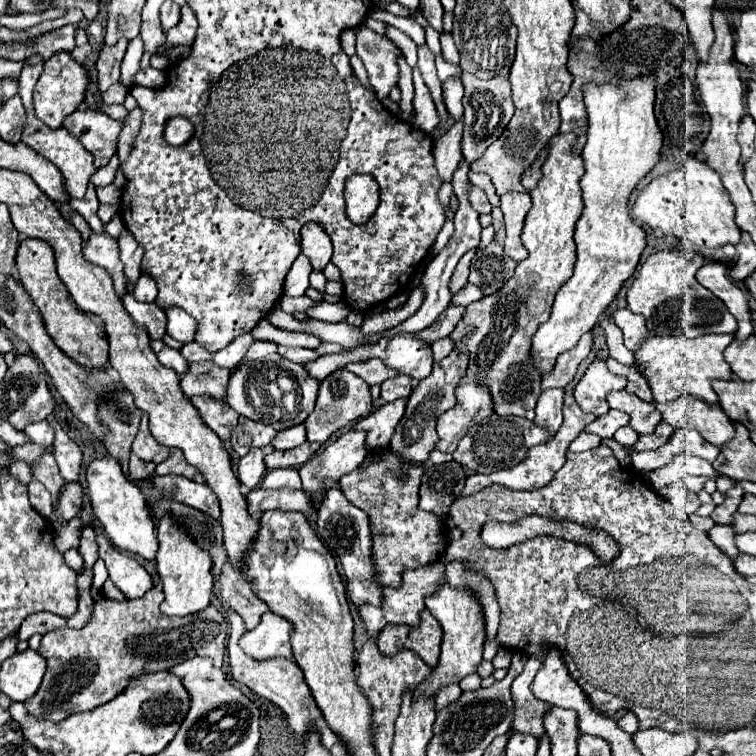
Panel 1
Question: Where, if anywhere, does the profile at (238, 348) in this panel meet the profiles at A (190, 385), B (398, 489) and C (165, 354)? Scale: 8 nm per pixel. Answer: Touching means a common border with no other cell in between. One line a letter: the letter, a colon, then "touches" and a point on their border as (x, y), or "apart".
A: touches (221, 366)
B: apart
C: apart

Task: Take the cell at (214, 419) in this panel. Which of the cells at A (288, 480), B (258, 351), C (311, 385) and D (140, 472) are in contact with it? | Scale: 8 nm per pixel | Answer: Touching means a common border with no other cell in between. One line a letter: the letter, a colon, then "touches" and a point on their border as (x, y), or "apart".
A: apart
B: apart
C: touches (232, 408)
D: apart

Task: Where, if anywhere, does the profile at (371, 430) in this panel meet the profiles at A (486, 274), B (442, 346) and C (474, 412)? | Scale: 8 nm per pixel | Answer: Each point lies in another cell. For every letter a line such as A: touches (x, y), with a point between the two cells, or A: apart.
A: apart
B: apart
C: apart

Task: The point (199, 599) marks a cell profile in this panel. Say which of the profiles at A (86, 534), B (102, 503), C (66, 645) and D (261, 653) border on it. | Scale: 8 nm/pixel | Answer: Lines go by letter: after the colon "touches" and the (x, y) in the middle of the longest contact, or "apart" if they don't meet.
A: apart
B: touches (157, 541)
C: touches (176, 616)
D: apart

